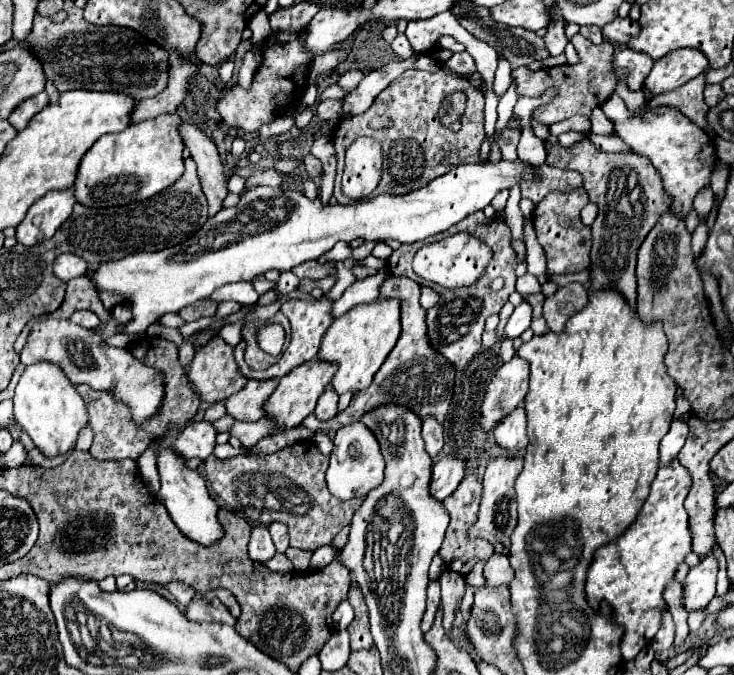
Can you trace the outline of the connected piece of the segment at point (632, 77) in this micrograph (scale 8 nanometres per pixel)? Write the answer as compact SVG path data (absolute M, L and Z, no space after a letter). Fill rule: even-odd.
M628 48L618 50L612 60L618 82L624 82L630 90L642 90L642 82L648 76L652 64L652 58L644 58L644 54L632 54Z

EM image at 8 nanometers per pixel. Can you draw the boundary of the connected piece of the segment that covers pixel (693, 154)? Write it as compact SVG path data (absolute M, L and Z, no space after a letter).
M612 94L604 104L600 104L606 118L614 124L616 134L638 154L650 158L654 168L660 172L664 182L664 192L672 198L670 210L674 210L676 218L684 220L692 210L694 196L704 188L710 186L710 176L714 172L714 164L718 160L716 148L712 138L692 124L680 110L676 108L658 108L654 112L632 114L626 110L622 98Z

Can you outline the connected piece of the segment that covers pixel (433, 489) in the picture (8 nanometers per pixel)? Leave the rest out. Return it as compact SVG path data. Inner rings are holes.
M444 456L440 462L434 464L432 468L432 478L430 478L430 494L436 500L444 500L456 486L460 484L460 478L464 478L464 460L458 456Z

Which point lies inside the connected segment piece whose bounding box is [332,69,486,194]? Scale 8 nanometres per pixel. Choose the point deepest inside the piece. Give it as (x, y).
(417, 148)

